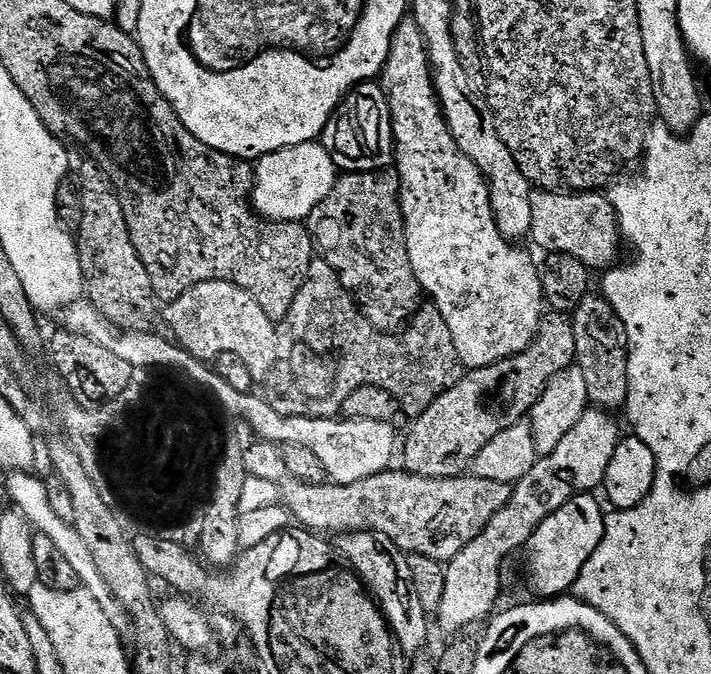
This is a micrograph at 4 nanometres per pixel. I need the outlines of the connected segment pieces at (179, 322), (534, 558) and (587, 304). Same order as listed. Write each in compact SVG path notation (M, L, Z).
M211 280L186 290L186 294L171 301L165 308L168 309L165 312L163 309L162 320L164 316L171 339L196 360L212 362L217 354L225 352L235 354L246 362L246 370L250 370L253 381L260 382L273 375L278 324L246 290L230 282Z
M592 494L570 498L566 506L558 506L554 514L540 523L524 545L524 576L528 579L529 590L536 595L533 597L560 598L571 593L578 574L582 574L582 566L590 562L590 554L598 550L598 542L604 537L606 512L600 509L596 498Z
M590 294L571 313L576 347L575 367L582 370L589 405L600 410L623 409L628 402L628 339L626 326L603 295Z

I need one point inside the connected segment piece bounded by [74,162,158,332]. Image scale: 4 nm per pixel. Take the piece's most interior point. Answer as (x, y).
(115, 282)

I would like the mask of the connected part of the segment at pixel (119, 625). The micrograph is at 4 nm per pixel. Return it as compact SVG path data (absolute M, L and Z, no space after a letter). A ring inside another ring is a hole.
M14 472L7 477L8 496L16 503L13 504L15 511L21 512L36 532L46 534L46 538L50 538L50 542L54 542L54 546L58 546L58 551L64 555L66 562L70 562L70 567L74 570L79 587L84 588L90 594L94 594L94 598L98 598L98 606L102 606L102 610L106 610L106 618L110 618L114 630L118 630L121 634L127 633L130 625L126 610L120 605L118 598L114 598L110 586L106 586L106 578L102 578L102 574L99 573L98 566L95 565L94 558L91 557L85 540L79 536L73 524L62 522L57 513L51 510L45 481L41 477L32 475L28 472Z

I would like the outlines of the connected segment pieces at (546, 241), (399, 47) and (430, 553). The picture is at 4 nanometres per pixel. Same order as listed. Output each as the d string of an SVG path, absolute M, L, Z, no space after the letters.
M534 190L530 198L531 230L529 237L547 254L570 254L570 258L578 258L589 270L607 270L617 263L616 255L622 249L620 229L616 227L616 211L607 195L599 191L594 192L569 192L567 190Z
M405 18L394 30L390 42L389 54L384 63L384 69L380 71L378 83L384 97L388 100L388 109L392 115L392 143L394 145L394 171L400 178L400 205L404 215L404 233L406 234L406 250L410 254L410 266L414 266L414 274L418 278L421 289L430 295L431 303L446 318L446 326L450 326L450 338L454 338L454 350L458 350L458 358L465 369L485 368L491 364L502 362L530 346L530 342L536 336L540 325L540 319L544 317L546 305L544 303L544 291L540 281L541 269L532 261L532 256L526 249L520 248L519 243L508 240L498 230L496 219L492 213L492 203L488 193L488 183L484 175L474 166L474 162L454 142L450 130L444 121L444 111L440 109L440 101L436 98L436 87L432 81L432 67L428 61L426 42L422 38L422 30L418 30L418 22Z
M253 439L244 444L242 459L247 475L262 478L280 488L280 499L289 517L301 529L313 534L343 534L346 532L377 532L390 538L405 554L425 556L437 562L447 562L465 546L474 542L482 530L510 502L513 485L490 482L471 474L454 478L422 478L413 472L389 470L379 472L362 482L349 484L307 484L294 478L282 463L280 449L275 444Z

